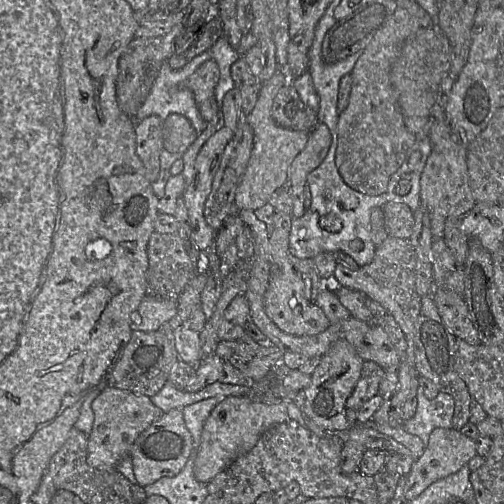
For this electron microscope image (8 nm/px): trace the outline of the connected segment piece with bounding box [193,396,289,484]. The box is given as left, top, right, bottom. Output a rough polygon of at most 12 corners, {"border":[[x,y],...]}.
{"border":[[223,398],[194,461],[207,484],[287,420],[286,402]]}

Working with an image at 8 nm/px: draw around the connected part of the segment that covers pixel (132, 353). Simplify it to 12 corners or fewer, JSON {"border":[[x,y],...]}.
{"border":[[176,315],[132,331],[107,385],[150,398],[179,360]]}

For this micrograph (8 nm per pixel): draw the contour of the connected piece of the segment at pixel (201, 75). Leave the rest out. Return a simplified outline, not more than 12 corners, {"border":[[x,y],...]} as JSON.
{"border":[[201,64],[187,81],[199,113],[219,123],[217,64]]}

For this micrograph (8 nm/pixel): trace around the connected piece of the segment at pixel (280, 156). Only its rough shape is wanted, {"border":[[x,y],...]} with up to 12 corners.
{"border":[[278,67],[249,116],[253,147],[235,193],[255,211],[287,184],[309,133],[279,127],[273,100],[289,81]]}

